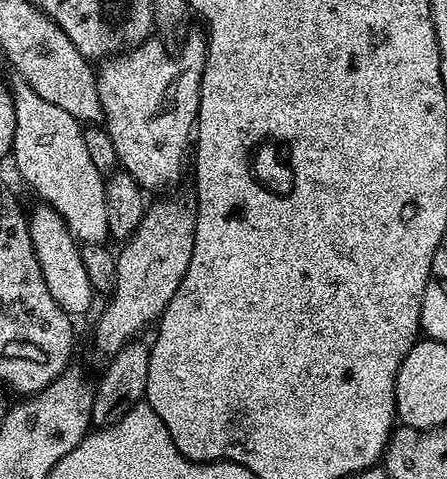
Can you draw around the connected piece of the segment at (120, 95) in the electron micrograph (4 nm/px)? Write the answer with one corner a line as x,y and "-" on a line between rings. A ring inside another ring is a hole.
191,33
188,34
189,45
183,46
174,57
160,40
150,39
102,60
96,70
99,103
103,103
103,127
111,135
111,143
115,143
120,168
131,174
145,191
161,189
168,181
175,180
185,165
185,156
191,153
207,52
206,34

